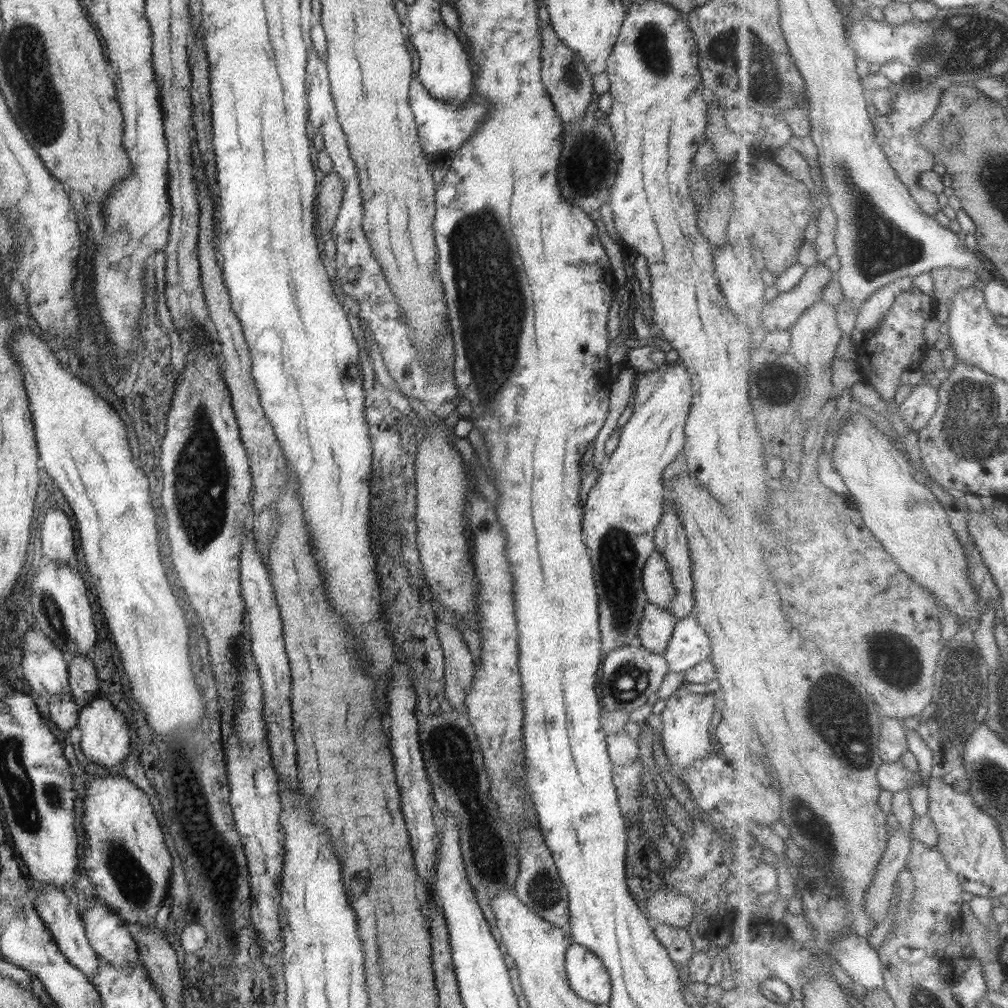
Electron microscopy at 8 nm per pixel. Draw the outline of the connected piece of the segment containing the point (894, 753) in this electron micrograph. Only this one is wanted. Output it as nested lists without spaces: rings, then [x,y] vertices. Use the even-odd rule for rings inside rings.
[[[883,718],[883,735],[880,748],[883,759],[888,762],[896,762],[902,758],[902,754],[909,750],[909,736],[907,728],[898,718]]]

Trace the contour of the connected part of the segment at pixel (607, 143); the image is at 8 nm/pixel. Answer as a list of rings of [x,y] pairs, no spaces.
[[[597,100],[592,101],[583,114],[583,119],[578,124],[564,124],[562,139],[562,150],[560,153],[560,164],[558,164],[558,185],[564,200],[568,203],[580,207],[586,214],[596,217],[598,210],[603,204],[610,201],[611,187],[616,177],[616,141],[612,125],[608,122],[606,116],[601,120],[597,120],[594,112],[596,112]]]

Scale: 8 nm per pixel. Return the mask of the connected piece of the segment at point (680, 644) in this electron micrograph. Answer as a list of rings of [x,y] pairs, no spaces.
[[[691,614],[674,625],[672,638],[662,656],[671,672],[685,674],[696,664],[708,660],[710,652],[710,638]]]

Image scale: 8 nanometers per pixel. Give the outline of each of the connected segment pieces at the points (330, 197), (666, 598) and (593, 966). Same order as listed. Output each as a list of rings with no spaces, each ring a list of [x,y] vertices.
[[[330,172],[320,182],[315,201],[315,228],[323,241],[331,240],[344,194],[344,182],[336,172]]]
[[[658,551],[646,559],[641,581],[648,602],[667,610],[675,588],[666,559]]]
[[[573,942],[566,951],[565,969],[569,985],[582,1000],[597,1005],[609,1004],[611,978],[593,952]]]

